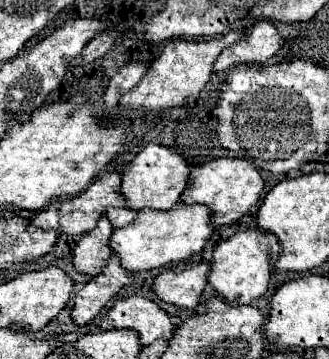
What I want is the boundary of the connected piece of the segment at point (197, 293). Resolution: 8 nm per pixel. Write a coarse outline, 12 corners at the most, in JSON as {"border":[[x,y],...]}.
{"border":[[211,264],[167,268],[153,280],[163,302],[197,308]]}

